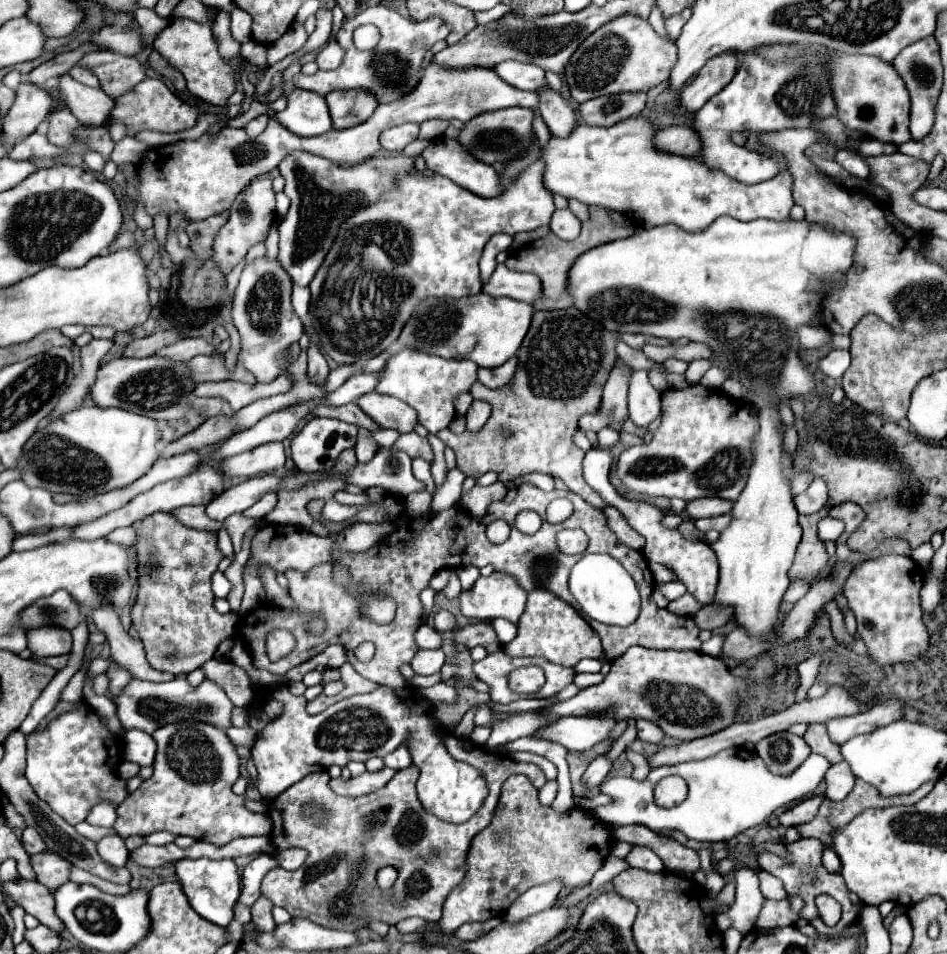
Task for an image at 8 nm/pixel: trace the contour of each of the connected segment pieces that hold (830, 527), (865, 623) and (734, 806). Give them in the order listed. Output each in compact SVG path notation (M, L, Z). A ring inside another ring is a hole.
M824 517L820 523L818 523L818 535L822 541L836 541L840 537L840 533L844 531L844 523L842 521L836 521L832 517Z
M882 555L854 567L844 597L858 621L858 633L868 645L868 653L878 663L914 661L928 647L928 629L920 609L922 569L916 561L902 555Z
M732 747L702 761L686 761L670 767L656 767L650 771L646 781L636 781L632 777L606 779L598 789L600 793L610 795L614 803L592 809L592 815L602 819L604 823L634 821L654 831L678 829L686 837L698 841L728 841L738 833L764 823L776 809L810 795L824 779L828 767L830 763L822 755L812 753L794 773L774 775L756 755L756 751L750 751L746 747ZM668 775L678 775L688 783L688 797L672 809L664 809L654 803L654 787L662 777Z

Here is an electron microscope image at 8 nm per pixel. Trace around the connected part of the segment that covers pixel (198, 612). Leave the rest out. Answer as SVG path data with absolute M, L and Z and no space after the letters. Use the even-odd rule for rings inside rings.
M154 513L138 523L134 523L140 543L138 549L138 599L134 609L138 609L138 635L146 647L146 657L158 671L168 671L174 675L186 675L202 663L210 661L224 637L230 637L236 633L240 617L234 613L220 615L214 609L214 593L210 589L210 577L218 569L218 563L222 561L222 553L218 551L216 537L208 531L188 529L182 525L174 515L170 513Z

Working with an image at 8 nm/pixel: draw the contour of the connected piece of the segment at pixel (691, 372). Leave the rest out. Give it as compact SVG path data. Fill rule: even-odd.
M694 359L688 363L688 369L686 369L686 381L690 385L696 385L700 383L704 373L712 366L712 363L709 360L704 359Z

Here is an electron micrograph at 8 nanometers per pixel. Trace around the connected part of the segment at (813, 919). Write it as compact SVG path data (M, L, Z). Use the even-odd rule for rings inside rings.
M800 839L800 841L794 841L794 843L788 843L788 845L786 845L786 851L788 851L786 857L780 857L780 855L776 855L776 853L768 853L768 851L766 851L766 853L762 853L762 855L758 857L758 863L760 863L760 867L762 867L764 871L768 871L770 875L782 879L784 889L786 889L788 895L800 895L800 897L804 899L804 909L800 911L800 917L808 919L822 935L834 935L834 933L842 931L846 925L850 925L850 923L854 923L854 921L858 919L858 915L860 915L862 909L864 909L864 903L860 901L858 895L854 895L854 893L850 891L850 905L848 905L848 887L846 887L842 875L840 875L840 873L828 873L828 871L822 867L822 863L820 863L822 847L824 847L824 845L822 845L818 839ZM820 893L832 895L832 897L842 905L842 919L838 921L836 927L824 925L824 921L820 919L818 911L816 911L814 897L820 895ZM846 907L848 907L848 921L844 921L844 911L846 911Z

